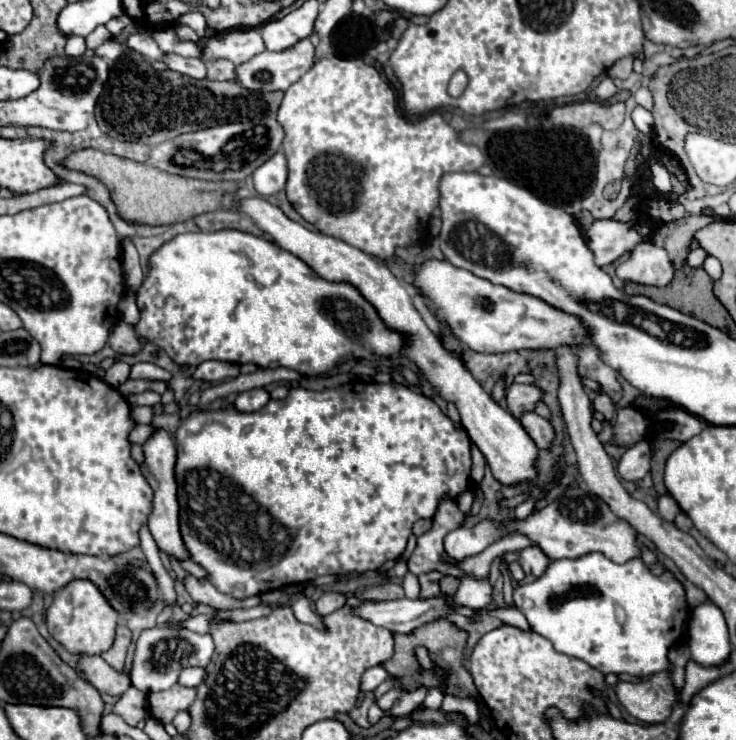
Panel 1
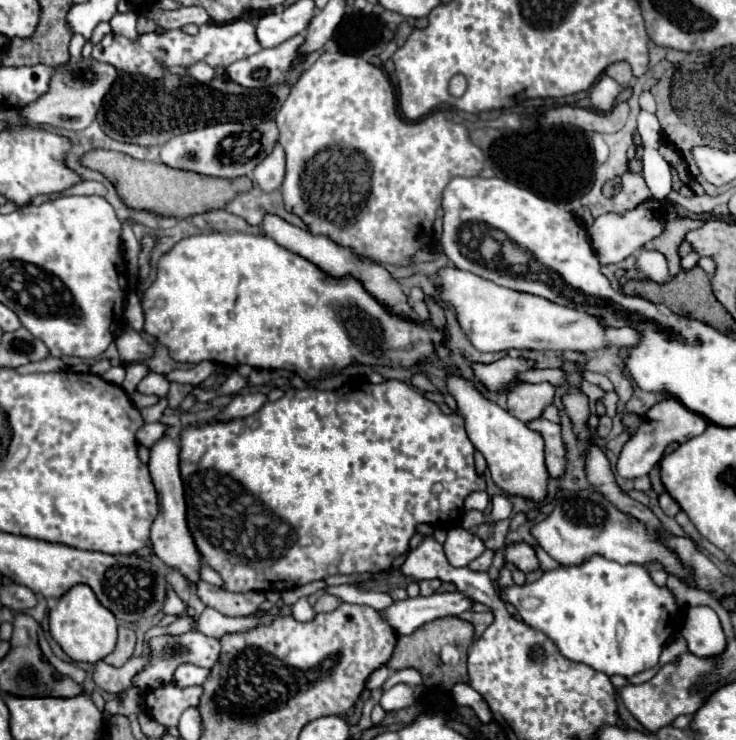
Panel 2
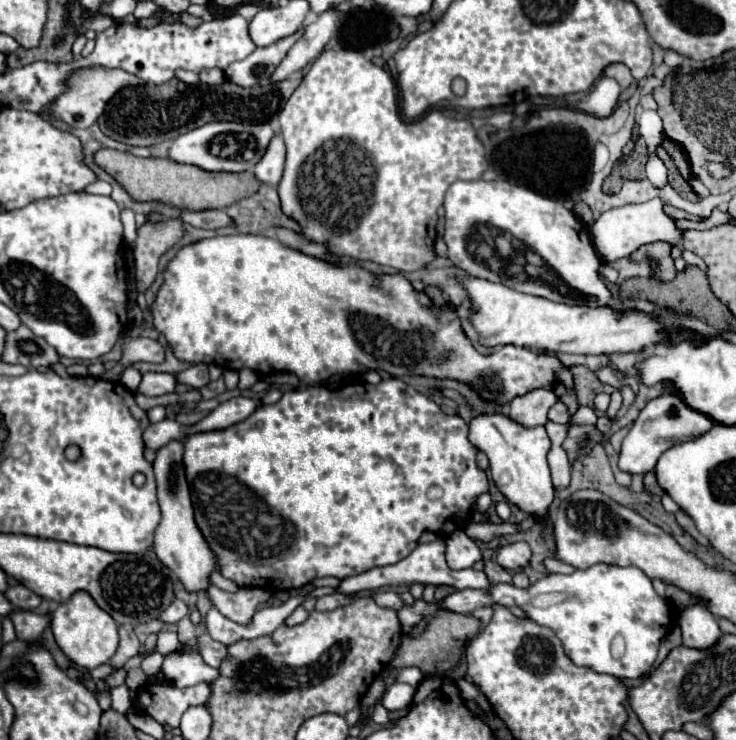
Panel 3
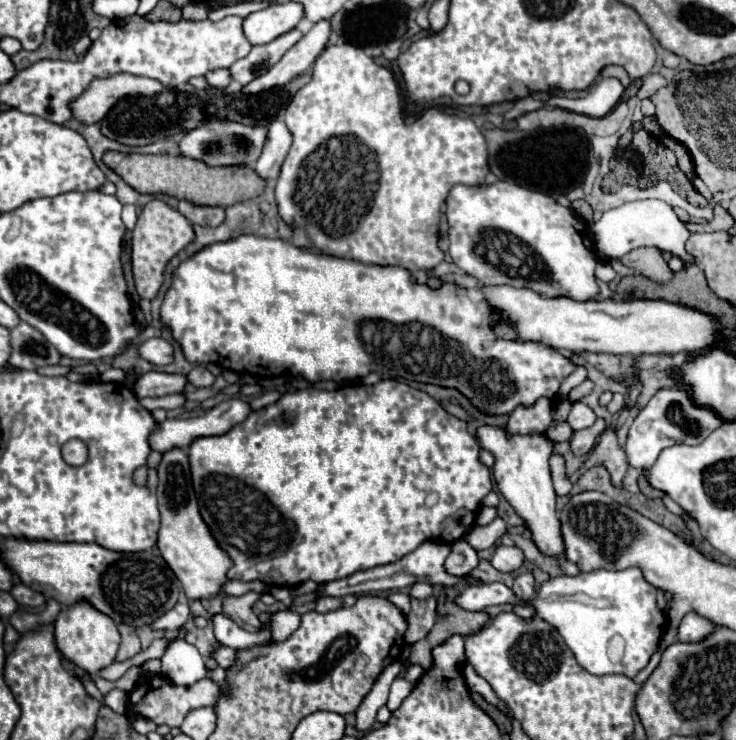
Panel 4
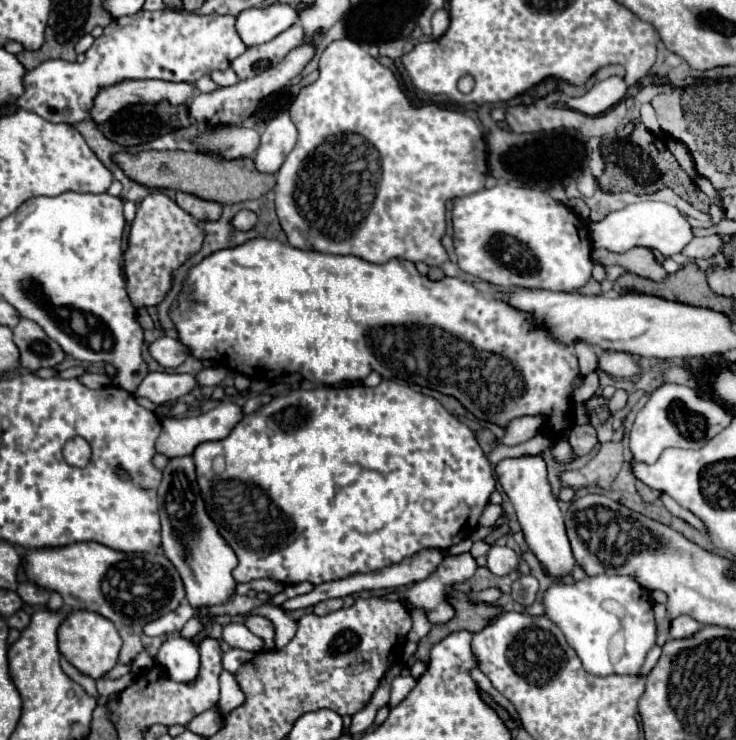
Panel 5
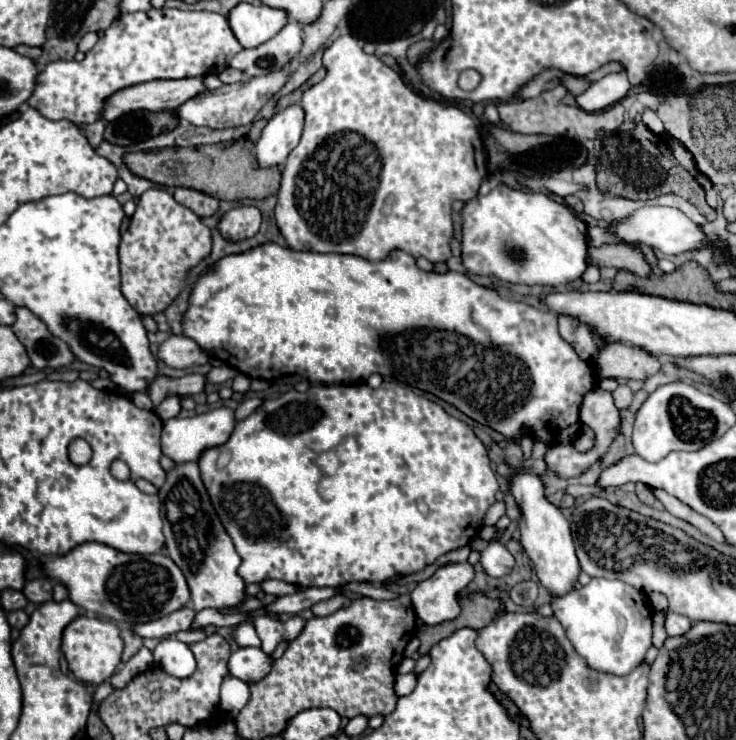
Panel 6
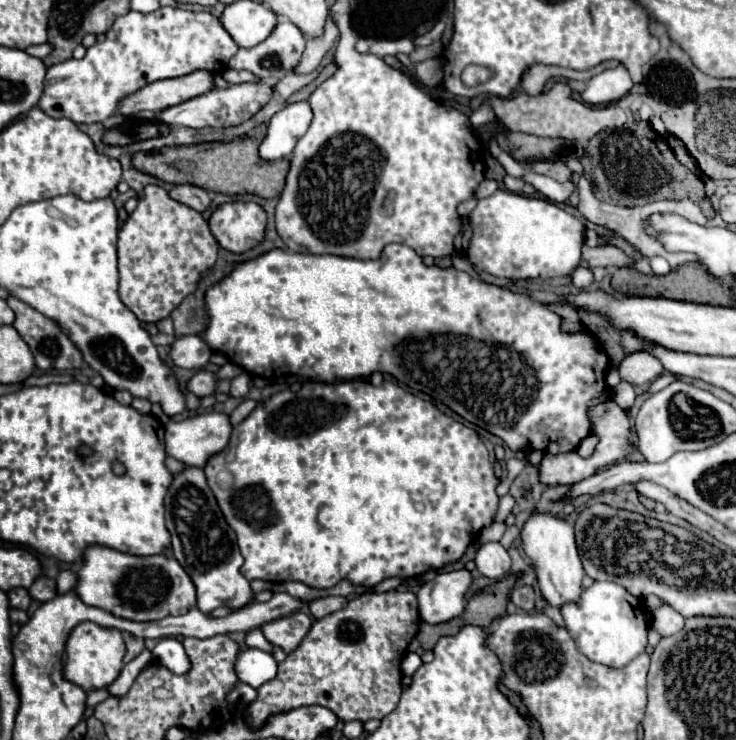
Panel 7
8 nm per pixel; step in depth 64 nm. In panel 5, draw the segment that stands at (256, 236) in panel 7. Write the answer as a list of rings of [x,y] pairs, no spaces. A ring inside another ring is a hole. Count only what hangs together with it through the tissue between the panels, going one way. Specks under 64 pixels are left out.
[[[240,210],[232,218],[232,228],[238,230],[238,232],[248,232],[248,230],[252,230],[256,226],[256,222],[258,222],[256,212],[252,212],[252,210]]]

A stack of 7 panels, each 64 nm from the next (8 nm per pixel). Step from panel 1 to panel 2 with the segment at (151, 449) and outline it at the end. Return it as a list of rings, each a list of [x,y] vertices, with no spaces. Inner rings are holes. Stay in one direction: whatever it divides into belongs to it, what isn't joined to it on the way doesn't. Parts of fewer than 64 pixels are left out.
[[[168,436],[162,438],[160,442],[156,442],[156,446],[152,446],[152,450],[150,450],[148,468],[150,468],[150,476],[152,476],[152,482],[154,482],[156,492],[158,492],[158,506],[160,506],[158,518],[154,520],[152,530],[150,530],[154,554],[166,566],[178,570],[190,584],[198,584],[204,560],[202,560],[202,554],[196,546],[196,540],[194,540],[192,532],[188,530],[184,482],[182,482],[182,476],[180,476],[180,446],[178,446],[178,442],[174,442]]]

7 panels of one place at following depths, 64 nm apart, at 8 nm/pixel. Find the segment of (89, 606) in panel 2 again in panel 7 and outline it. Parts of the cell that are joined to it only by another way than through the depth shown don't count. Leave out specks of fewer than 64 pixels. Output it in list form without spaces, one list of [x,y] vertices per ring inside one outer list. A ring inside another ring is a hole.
[[[80,622],[68,642],[66,642],[66,666],[64,666],[64,678],[68,682],[74,682],[76,686],[84,688],[86,692],[90,690],[104,690],[108,688],[122,672],[124,668],[124,654],[126,654],[126,646],[124,646],[124,638],[118,630],[104,630],[94,622]]]

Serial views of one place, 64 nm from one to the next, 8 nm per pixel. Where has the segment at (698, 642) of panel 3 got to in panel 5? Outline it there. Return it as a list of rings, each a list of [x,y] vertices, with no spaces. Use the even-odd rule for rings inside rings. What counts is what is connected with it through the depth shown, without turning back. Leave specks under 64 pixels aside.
[[[678,616],[672,620],[670,624],[670,636],[672,638],[688,638],[692,636],[696,630],[700,628],[700,624],[688,616]]]

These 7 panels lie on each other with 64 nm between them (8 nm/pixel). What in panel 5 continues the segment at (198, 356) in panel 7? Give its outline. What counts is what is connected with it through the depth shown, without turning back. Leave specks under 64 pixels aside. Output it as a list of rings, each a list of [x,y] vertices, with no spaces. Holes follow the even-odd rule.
[[[158,338],[152,346],[150,346],[150,354],[158,360],[160,366],[164,368],[178,368],[180,364],[184,364],[186,358],[190,358],[190,350],[188,346],[184,346],[178,338]]]

